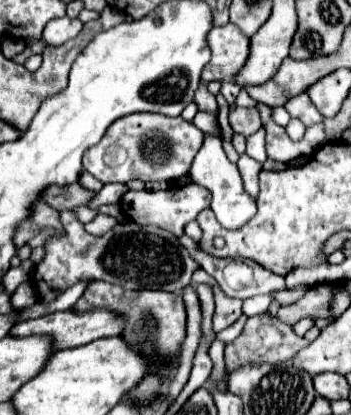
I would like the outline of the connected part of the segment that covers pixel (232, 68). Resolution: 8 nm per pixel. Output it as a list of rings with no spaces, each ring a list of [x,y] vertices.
[[[228,23],[224,27],[214,27],[210,35],[206,35],[206,41],[212,51],[212,59],[202,71],[202,81],[230,81],[248,57],[248,37]]]

